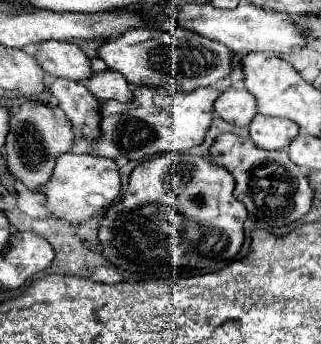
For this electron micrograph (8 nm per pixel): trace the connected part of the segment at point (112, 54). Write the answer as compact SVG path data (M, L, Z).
M145 27L127 29L121 37L105 41L97 53L107 67L119 71L127 83L133 85L173 87L179 83L179 91L195 91L199 87L215 85L231 71L231 53L225 49L225 45L217 45L217 41L197 37L197 33L187 33L185 29L179 29L179 39L169 31Z

